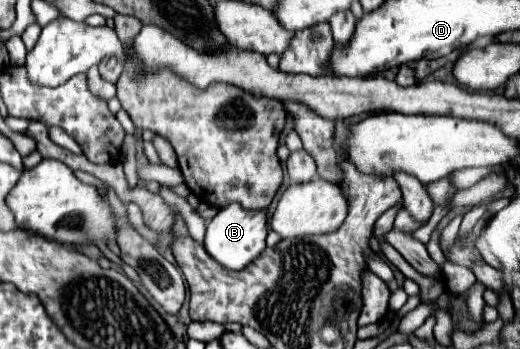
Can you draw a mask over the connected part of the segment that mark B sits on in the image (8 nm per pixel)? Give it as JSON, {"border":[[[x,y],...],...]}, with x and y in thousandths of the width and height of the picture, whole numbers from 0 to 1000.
{"border":[[[440,585],[429,602],[417,607],[417,619],[398,648],[394,676],[394,716],[413,739],[425,762],[440,774],[467,774],[475,768],[490,739],[502,734],[510,716],[510,682],[513,682],[513,619],[506,602],[467,602],[460,585]]]}

